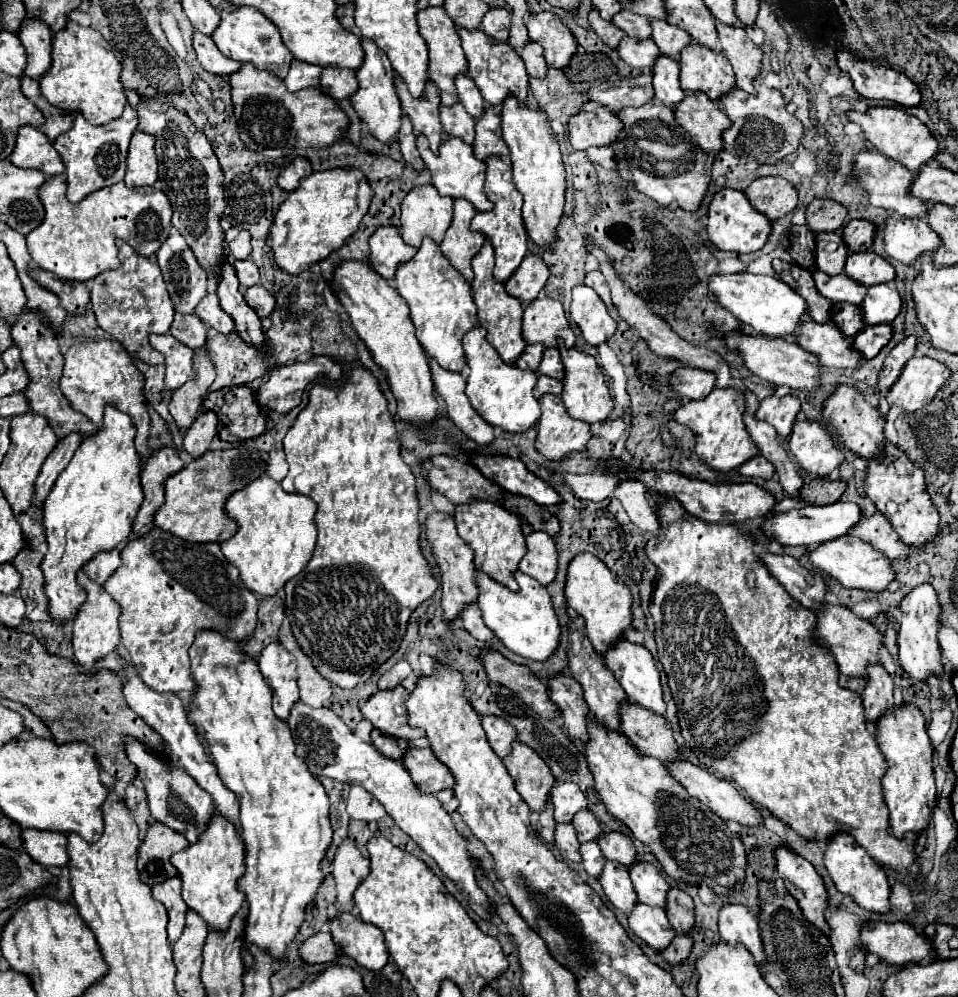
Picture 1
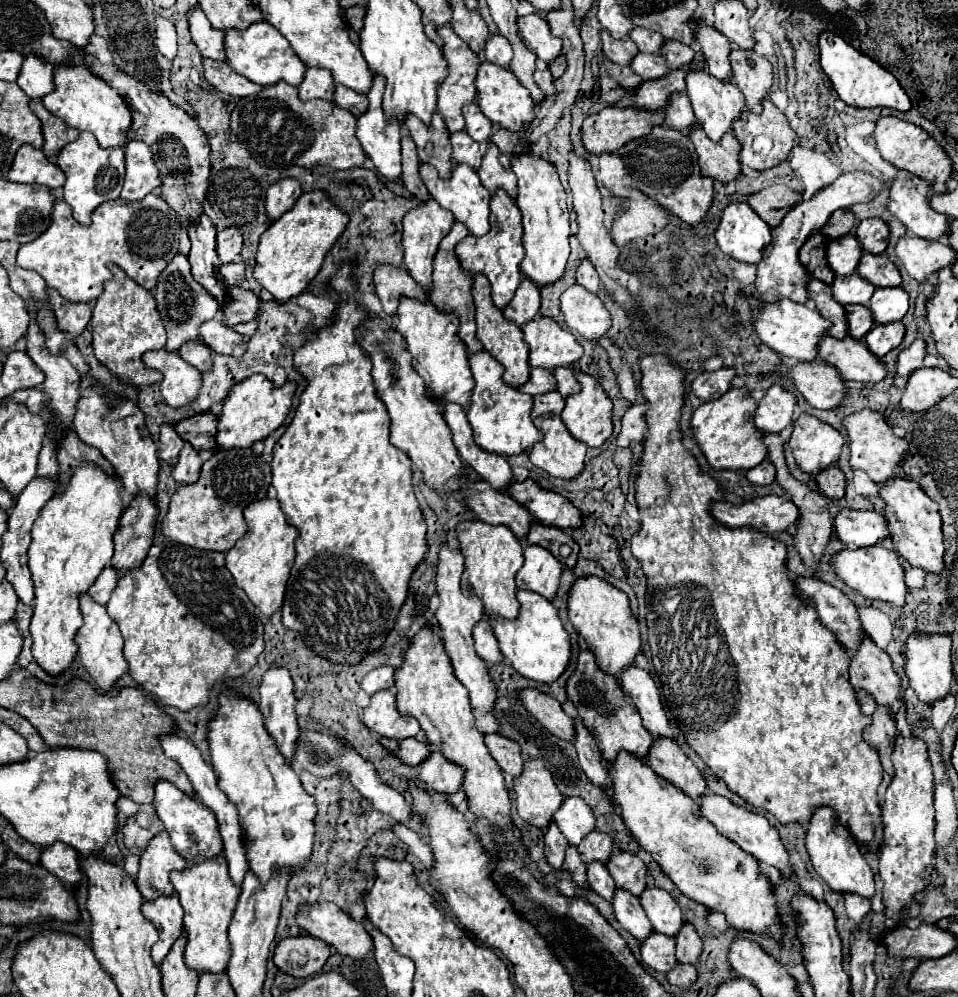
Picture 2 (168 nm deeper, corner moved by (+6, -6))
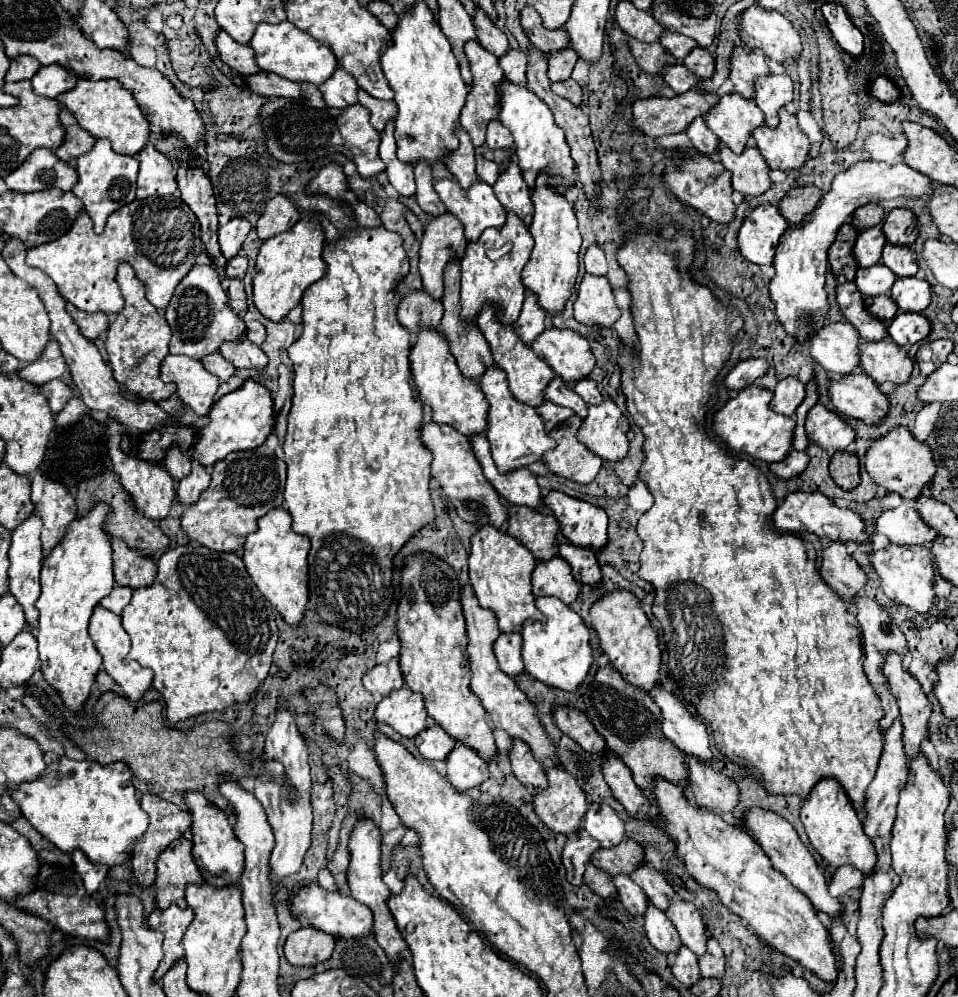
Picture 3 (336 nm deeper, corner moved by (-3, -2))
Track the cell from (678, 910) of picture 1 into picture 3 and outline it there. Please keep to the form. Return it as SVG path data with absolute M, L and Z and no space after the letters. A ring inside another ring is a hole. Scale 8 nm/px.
M709 936L707 952L699 958L699 968L703 978L721 978L725 972L725 954L715 938Z

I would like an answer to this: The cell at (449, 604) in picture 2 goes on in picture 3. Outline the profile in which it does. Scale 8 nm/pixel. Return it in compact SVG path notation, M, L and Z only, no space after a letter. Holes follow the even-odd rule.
M465 584L461 590L461 606L463 606L465 622L467 622L467 640L469 640L467 654L469 654L469 670L471 670L471 690L477 694L483 708L487 710L491 722L497 728L503 728L511 738L519 738L519 740L527 742L537 760L543 762L545 758L551 758L555 764L559 764L559 760L555 758L553 742L545 734L545 730L537 718L535 706L517 688L515 680L511 676L507 676L505 672L501 672L497 666L497 660L493 654L493 642L499 636L495 614L491 610L485 610L479 606L479 602L473 594L473 588L469 584Z

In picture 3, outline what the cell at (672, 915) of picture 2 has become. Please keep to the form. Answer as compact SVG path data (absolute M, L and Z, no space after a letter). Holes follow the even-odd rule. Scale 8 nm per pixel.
M677 900L677 902L673 902L673 906L669 906L669 910L665 910L665 914L673 922L673 926L677 928L681 942L687 948L691 948L697 956L701 956L705 952L707 932L705 932L701 912L695 908L695 904L685 902L685 900Z

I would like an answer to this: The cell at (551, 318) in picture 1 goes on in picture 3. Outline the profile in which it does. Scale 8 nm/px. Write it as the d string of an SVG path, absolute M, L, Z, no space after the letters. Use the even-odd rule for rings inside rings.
M547 328L531 342L531 348L557 376L565 378L565 382L585 378L595 368L595 356L589 342L575 330Z

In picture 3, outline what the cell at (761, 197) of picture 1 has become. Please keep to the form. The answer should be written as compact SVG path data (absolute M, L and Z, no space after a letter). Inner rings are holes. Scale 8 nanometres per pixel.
M797 186L791 188L783 200L779 202L779 212L785 220L789 220L789 224L797 224L801 222L803 216L807 216L809 212L815 210L817 202L821 198L821 190L815 186Z

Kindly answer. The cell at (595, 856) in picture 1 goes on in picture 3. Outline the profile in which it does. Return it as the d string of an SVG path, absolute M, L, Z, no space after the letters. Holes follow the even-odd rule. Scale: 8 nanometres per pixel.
M625 874L611 876L611 880L613 880L613 886L617 888L617 898L625 906L625 910L633 916L641 916L647 906L647 896L643 894L643 890L637 884L633 884L631 878Z

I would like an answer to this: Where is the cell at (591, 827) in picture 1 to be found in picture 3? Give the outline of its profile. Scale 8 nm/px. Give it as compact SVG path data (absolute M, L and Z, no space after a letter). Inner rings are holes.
M627 840L627 842L621 842L621 846L613 846L613 848L599 848L591 862L605 870L607 874L631 874L641 862L643 862L643 848L633 842L633 840Z

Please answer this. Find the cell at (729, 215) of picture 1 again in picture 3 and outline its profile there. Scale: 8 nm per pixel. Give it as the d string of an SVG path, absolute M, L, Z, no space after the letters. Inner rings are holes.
M757 206L745 216L737 234L741 256L753 264L771 264L779 236L787 226L789 222L779 214L777 206Z

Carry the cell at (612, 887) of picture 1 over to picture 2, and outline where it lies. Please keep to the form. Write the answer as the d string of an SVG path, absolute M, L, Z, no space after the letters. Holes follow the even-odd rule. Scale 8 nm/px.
M616 890L614 914L616 914L616 920L622 924L622 928L628 930L636 940L642 942L650 934L654 934L654 928L652 928L650 920L646 918L640 900L636 896L628 894L626 890Z

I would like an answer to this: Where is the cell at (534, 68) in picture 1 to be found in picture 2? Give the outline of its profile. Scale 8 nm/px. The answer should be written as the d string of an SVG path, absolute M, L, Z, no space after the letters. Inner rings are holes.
M536 70L536 84L538 84L548 96L552 96L552 94L556 92L556 88L554 88L554 78L552 78L552 74L548 74L548 70Z

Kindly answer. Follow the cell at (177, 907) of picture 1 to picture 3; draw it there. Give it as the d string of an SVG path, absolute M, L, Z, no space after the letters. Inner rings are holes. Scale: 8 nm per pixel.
M175 904L169 906L169 908L165 908L165 910L155 908L149 914L147 922L149 922L149 928L161 930L165 934L165 940L163 940L163 952L165 952L165 956L163 956L157 972L155 972L155 980L159 980L183 956L181 940L185 936L185 930L193 922L193 910L179 908Z

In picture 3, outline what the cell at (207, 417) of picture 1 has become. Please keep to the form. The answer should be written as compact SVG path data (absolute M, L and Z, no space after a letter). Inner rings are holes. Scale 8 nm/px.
M193 462L191 474L185 476L183 480L179 480L179 486L177 486L177 494L179 494L181 502L185 506L189 506L191 502L195 502L199 498L199 494L205 488L209 488L209 482L211 482L211 474L207 472L207 468L201 466L199 462Z

